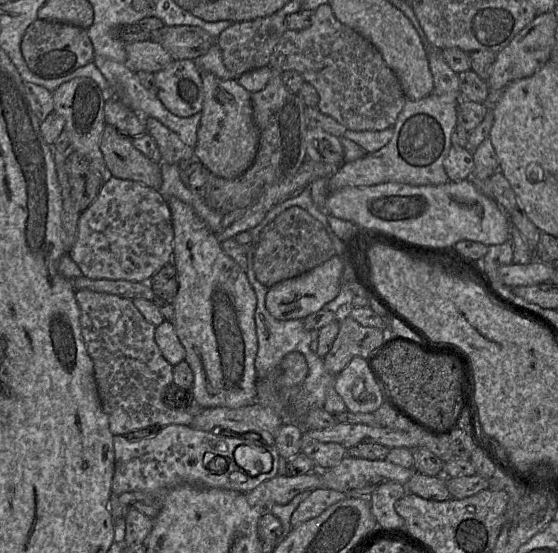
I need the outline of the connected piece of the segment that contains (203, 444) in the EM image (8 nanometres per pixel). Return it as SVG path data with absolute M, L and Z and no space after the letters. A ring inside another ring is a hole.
M169 424L159 429L159 431L153 436L148 438L143 438L136 441L130 441L123 435L114 435L113 436L113 445L114 445L114 455L115 455L115 467L114 467L114 475L112 478L112 493L116 495L120 495L124 492L154 492L158 490L165 490L167 488L171 488L177 485L181 484L188 484L188 485L194 485L199 487L205 487L205 488L220 488L225 490L236 490L243 493L246 493L254 488L256 488L259 484L262 482L274 478L278 474L279 469L279 458L272 457L272 468L270 471L259 474L257 476L249 476L246 474L235 462L234 460L234 450L235 448L240 444L245 443L254 443L257 440L255 440L256 435L258 434L250 434L250 432L247 433L234 433L234 432L223 432L223 431L204 431L200 429L195 429L189 425L180 425L180 424ZM215 457L222 457L227 462L227 468L223 472L213 472L210 469L207 468L208 463L210 463L210 460Z

